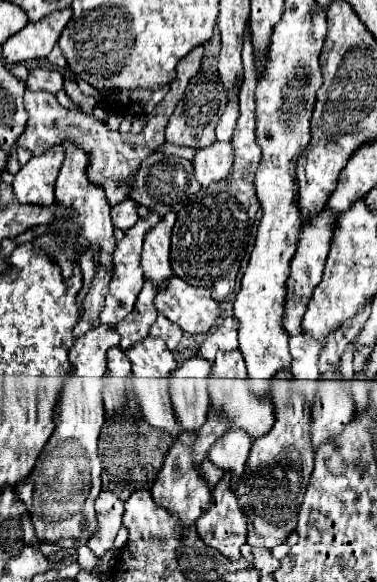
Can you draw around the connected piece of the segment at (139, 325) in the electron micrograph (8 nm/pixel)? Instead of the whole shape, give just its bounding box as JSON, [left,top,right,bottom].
[115,279,157,349]

